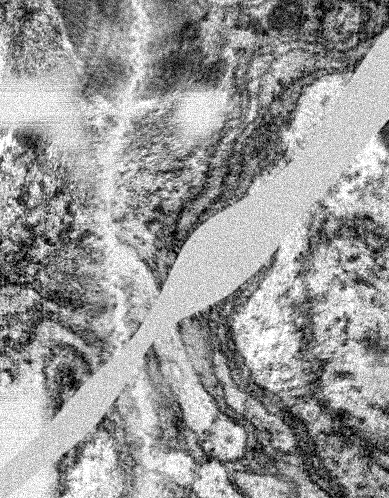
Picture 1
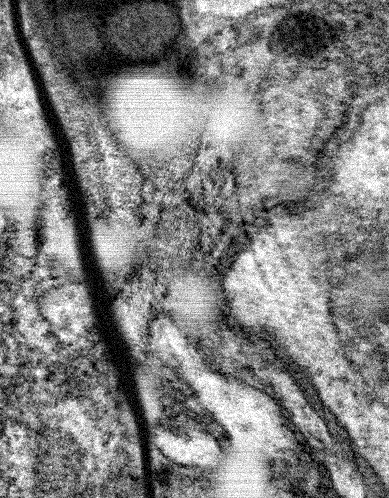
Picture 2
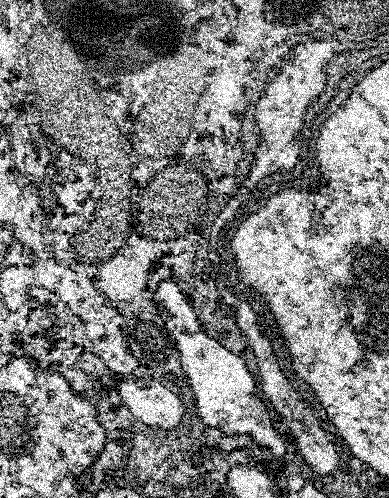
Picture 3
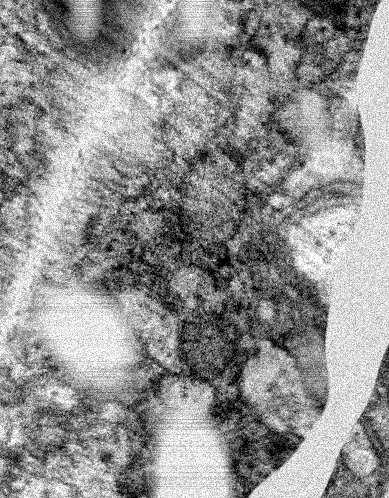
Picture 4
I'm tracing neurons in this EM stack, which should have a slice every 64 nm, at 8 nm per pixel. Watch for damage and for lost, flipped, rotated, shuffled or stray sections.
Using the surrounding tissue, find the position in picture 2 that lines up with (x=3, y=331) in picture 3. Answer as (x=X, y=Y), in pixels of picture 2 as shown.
(x=55, y=368)

